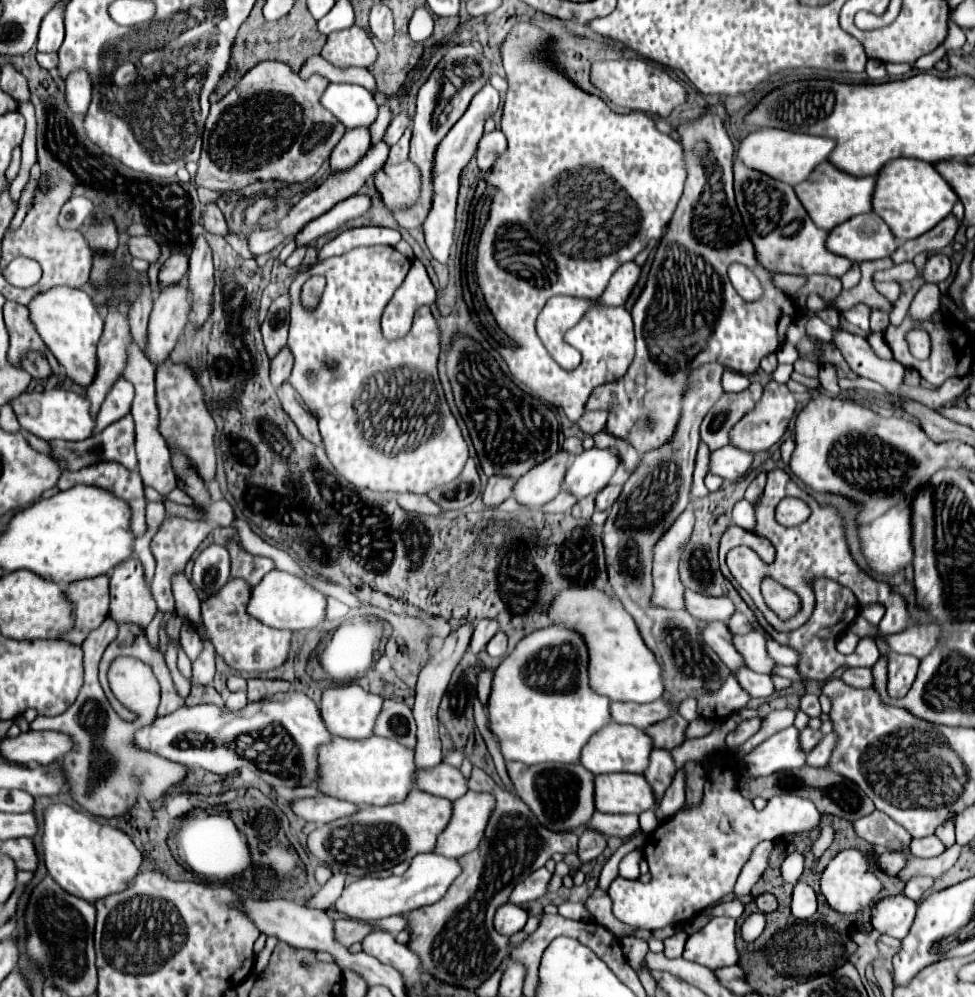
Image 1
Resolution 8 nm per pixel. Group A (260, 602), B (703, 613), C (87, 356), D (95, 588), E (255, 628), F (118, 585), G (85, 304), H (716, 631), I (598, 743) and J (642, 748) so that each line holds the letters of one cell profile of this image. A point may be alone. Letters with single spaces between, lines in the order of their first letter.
A
B
C G
D
E
F
H
I J

